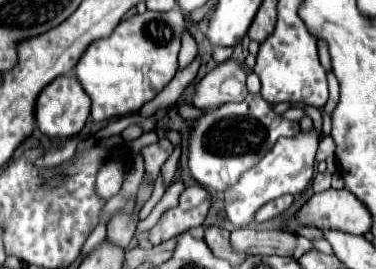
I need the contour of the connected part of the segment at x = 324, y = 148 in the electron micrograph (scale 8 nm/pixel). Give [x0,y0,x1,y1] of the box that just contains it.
[317,135,335,161]

